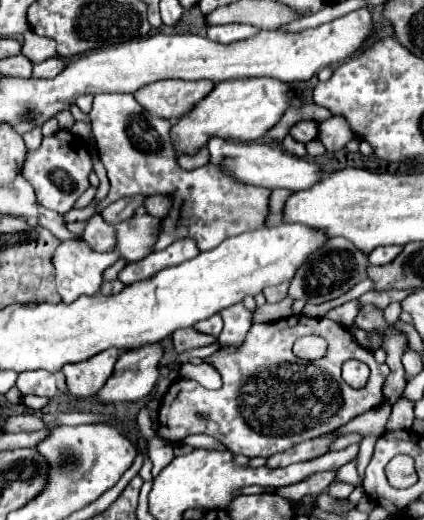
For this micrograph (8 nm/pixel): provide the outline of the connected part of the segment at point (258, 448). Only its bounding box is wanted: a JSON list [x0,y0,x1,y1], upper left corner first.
[157,314,389,458]

